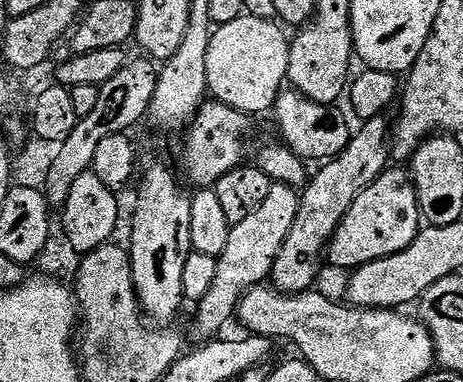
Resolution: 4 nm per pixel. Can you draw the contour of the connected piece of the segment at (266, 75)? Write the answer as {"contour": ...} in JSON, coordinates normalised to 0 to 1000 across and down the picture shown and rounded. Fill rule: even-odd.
{"contour":[[[525,42],[467,71],[447,126],[449,243],[521,298],[579,301],[624,199],[624,115],[618,81],[596,55]]]}

